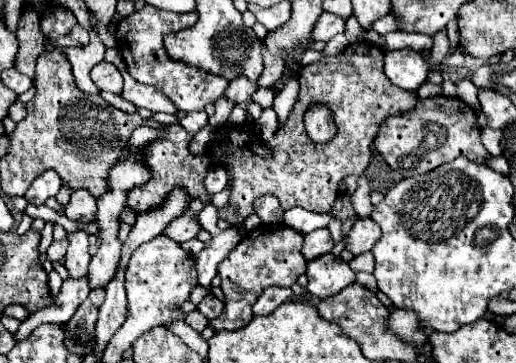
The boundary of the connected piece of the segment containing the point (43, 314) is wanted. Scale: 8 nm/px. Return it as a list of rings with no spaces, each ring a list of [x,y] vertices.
[[[83,276],[79,280],[75,278],[67,278],[63,280],[63,286],[61,286],[61,292],[57,294],[57,298],[53,300],[53,306],[47,310],[39,310],[35,312],[33,316],[29,316],[21,328],[17,330],[17,340],[21,338],[27,338],[33,328],[41,326],[43,322],[49,322],[49,324],[65,324],[73,314],[75,310],[79,308],[79,304],[87,298],[89,294],[89,276]]]

